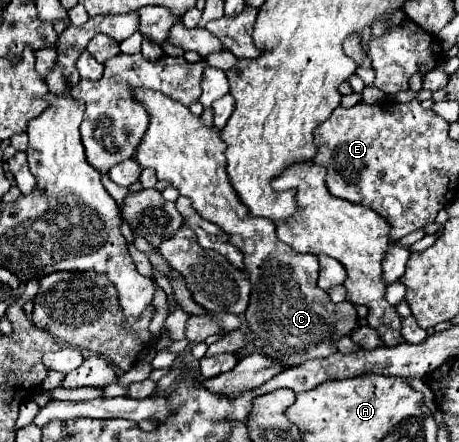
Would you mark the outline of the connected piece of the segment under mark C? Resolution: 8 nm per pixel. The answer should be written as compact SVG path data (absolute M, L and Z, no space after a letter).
M137 90L135 96L151 116L149 130L145 132L145 138L137 148L135 160L143 168L153 168L159 180L169 180L179 190L181 196L189 196L193 200L193 208L205 220L217 224L229 236L229 244L237 246L243 252L245 270L249 272L249 280L253 284L251 302L245 312L245 324L249 328L249 338L255 350L259 354L265 354L267 358L277 358L277 362L281 362L285 370L293 366L301 366L301 362L309 358L323 358L323 354L335 354L339 338L351 336L353 330L359 326L359 320L357 320L355 306L351 302L333 304L329 300L329 294L317 286L317 270L319 270L317 256L295 254L291 246L277 240L275 224L269 218L253 218L249 214L249 208L237 198L237 192L233 190L229 176L225 174L225 142L221 140L215 128L203 126L199 116L191 114L187 106L181 106L179 102L171 100L161 92Z

